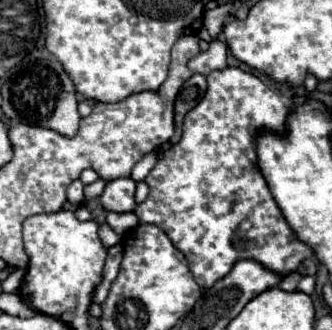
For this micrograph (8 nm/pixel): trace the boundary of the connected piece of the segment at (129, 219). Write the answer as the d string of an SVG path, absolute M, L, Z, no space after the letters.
M107 213L107 225L117 233L117 235L125 235L129 229L133 229L137 225L137 217L135 213Z

